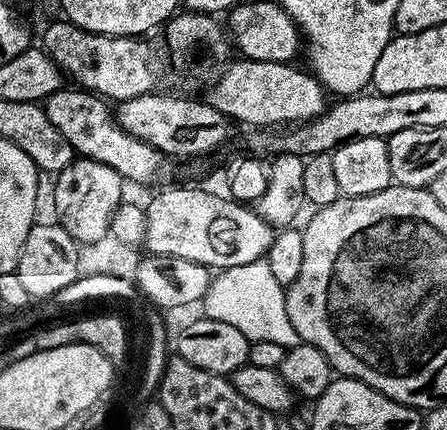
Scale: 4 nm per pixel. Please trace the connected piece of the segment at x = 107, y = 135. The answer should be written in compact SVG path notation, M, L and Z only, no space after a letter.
M62 88L44 99L42 105L50 124L66 136L73 151L81 158L98 160L100 164L110 164L114 172L124 177L125 183L137 182L140 186L148 186L160 178L160 165L166 162L165 155L155 150L150 144L138 140L116 125L114 110L99 94L91 93L83 88Z

